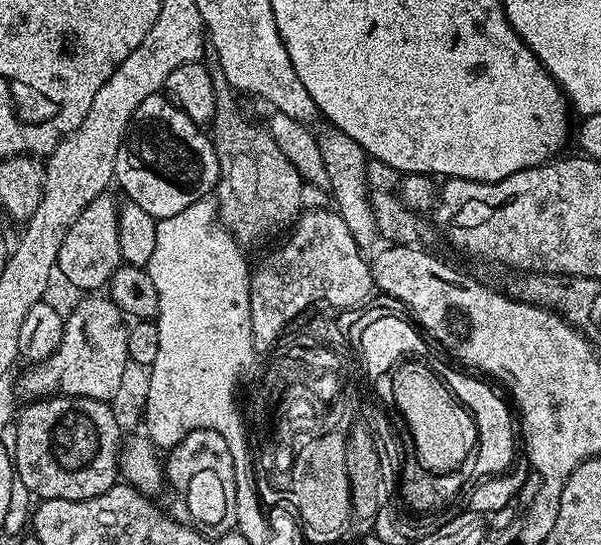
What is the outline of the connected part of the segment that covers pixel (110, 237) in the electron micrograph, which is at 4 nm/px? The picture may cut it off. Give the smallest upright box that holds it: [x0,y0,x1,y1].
[57,194,124,294]

